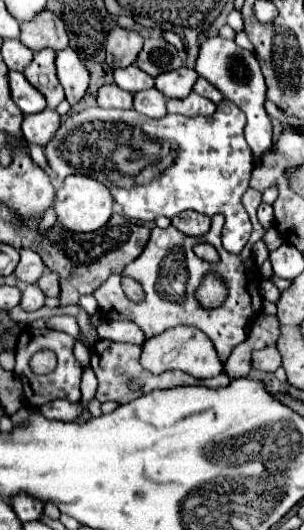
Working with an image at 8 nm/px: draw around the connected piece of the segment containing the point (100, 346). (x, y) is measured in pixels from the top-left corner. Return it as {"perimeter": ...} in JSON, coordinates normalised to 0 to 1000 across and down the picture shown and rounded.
{"perimeter":[[[319,642],[299,657],[299,694],[326,717],[326,732],[319,732],[319,755],[326,758],[352,758],[352,755],[378,755],[391,762],[431,758],[510,732],[569,732],[569,728],[622,728],[622,725],[655,725],[655,728],[688,728],[688,732],[720,732],[720,728],[747,728],[760,717],[747,706],[720,706],[707,713],[688,717],[648,717],[595,698],[549,698],[523,709],[497,706],[490,698],[477,698],[457,687],[457,660],[470,653],[464,649],[431,649],[431,645],[365,645],[365,642]]]}

